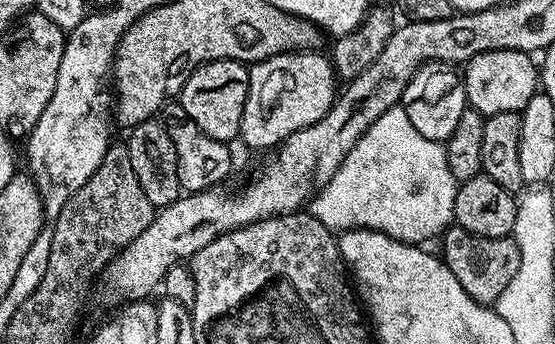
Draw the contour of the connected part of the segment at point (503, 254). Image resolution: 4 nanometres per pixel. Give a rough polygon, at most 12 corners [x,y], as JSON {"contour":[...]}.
{"contour":[[453,224],[442,260],[466,296],[492,306],[520,273],[512,236]]}

